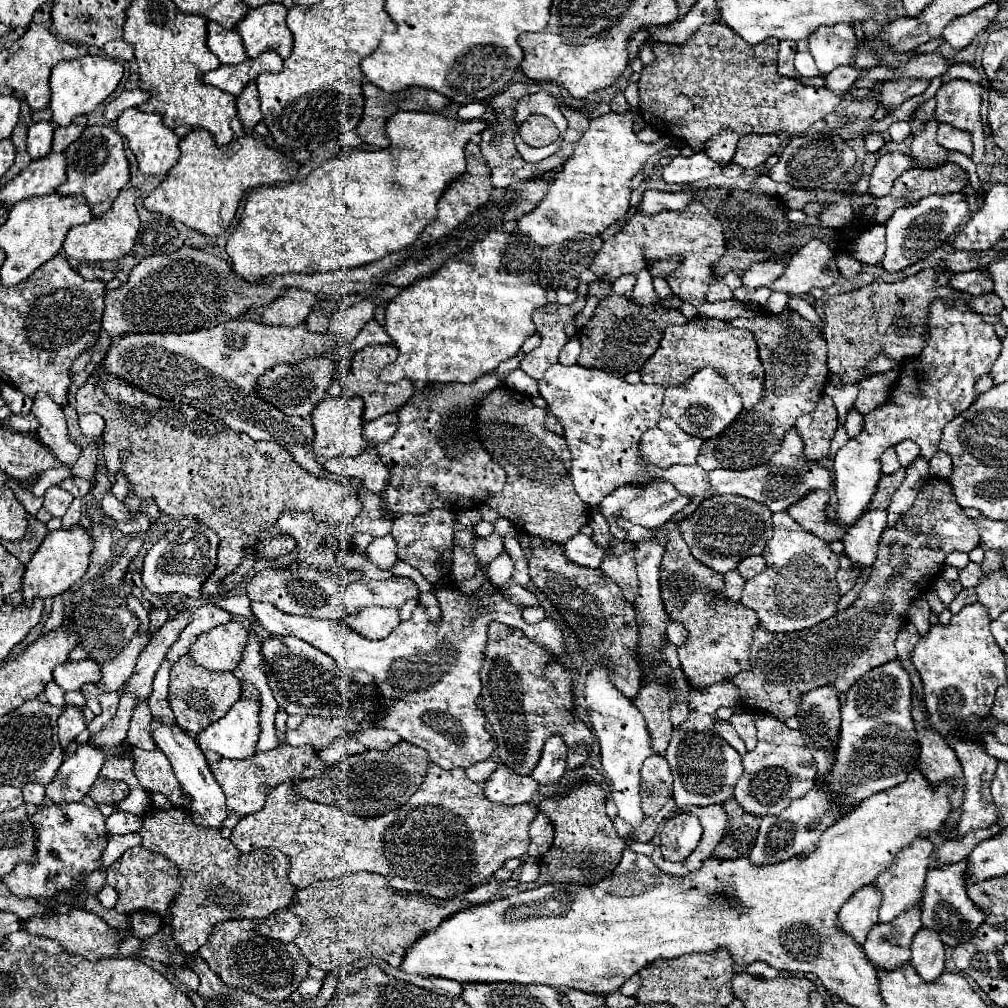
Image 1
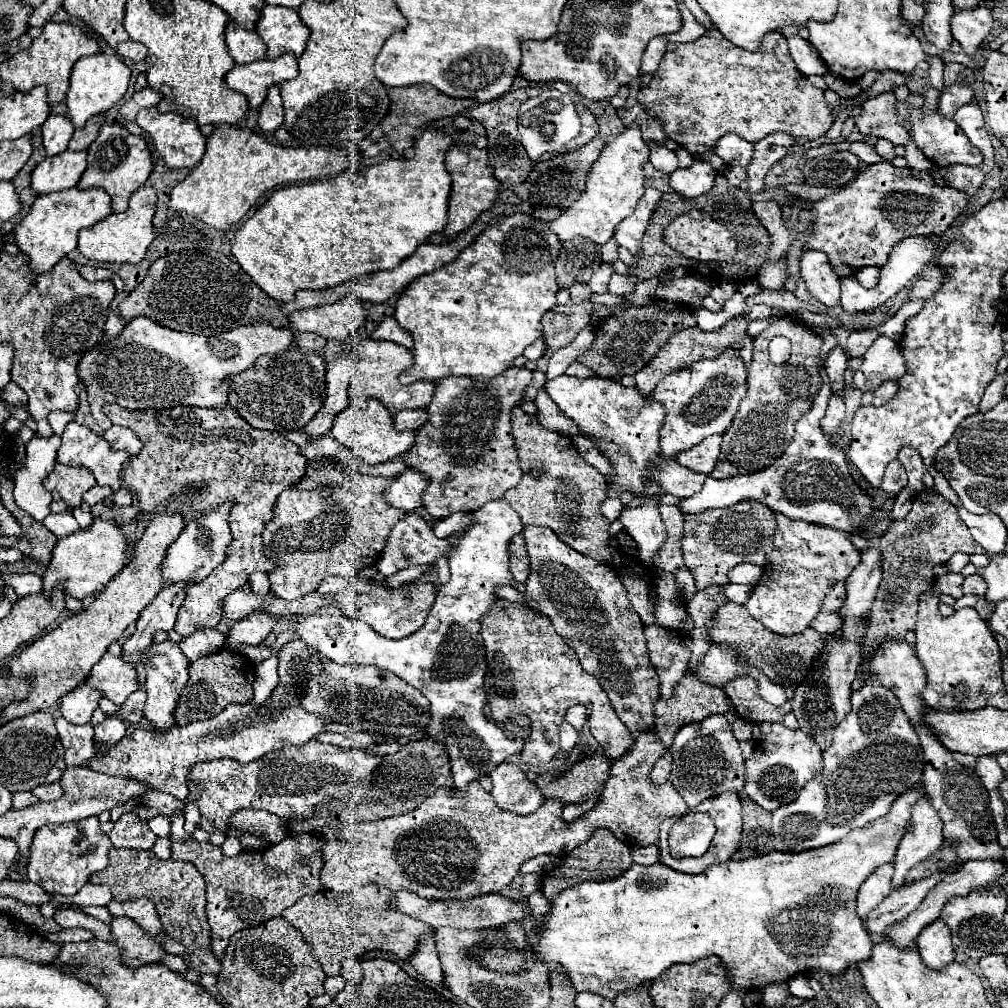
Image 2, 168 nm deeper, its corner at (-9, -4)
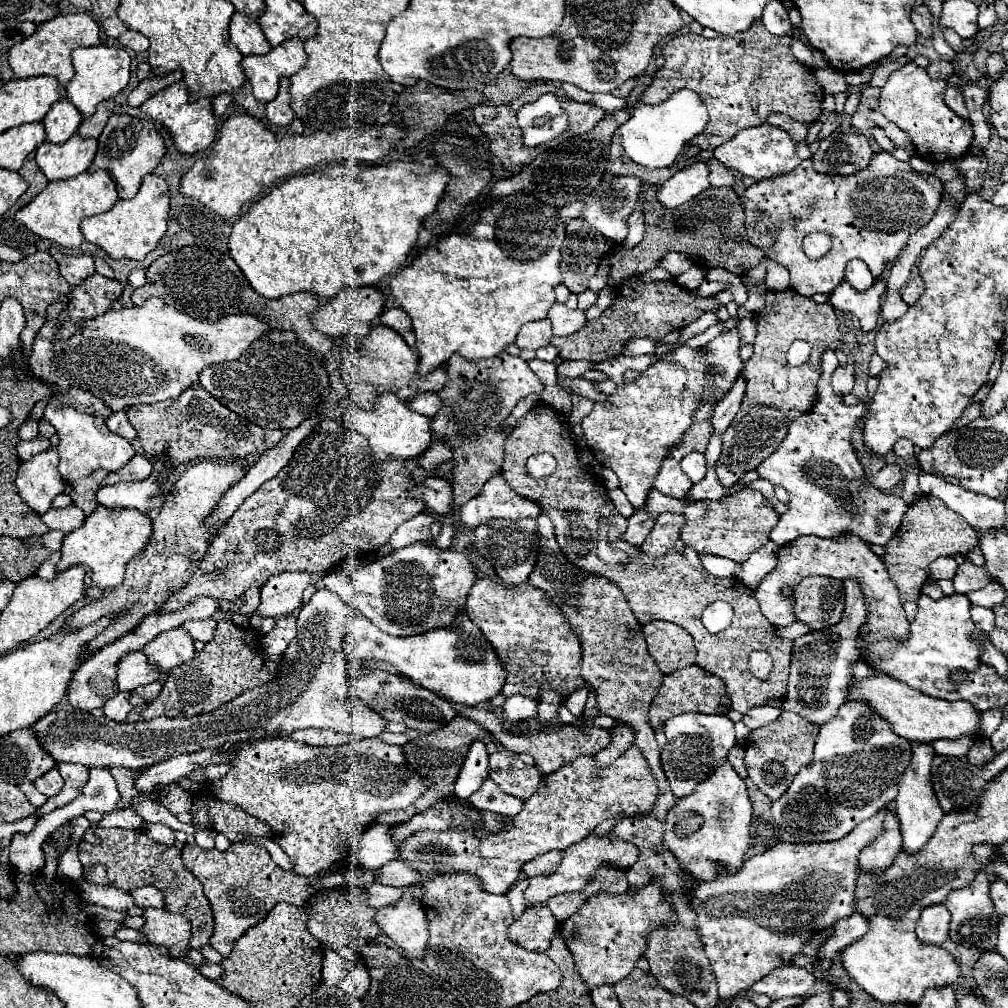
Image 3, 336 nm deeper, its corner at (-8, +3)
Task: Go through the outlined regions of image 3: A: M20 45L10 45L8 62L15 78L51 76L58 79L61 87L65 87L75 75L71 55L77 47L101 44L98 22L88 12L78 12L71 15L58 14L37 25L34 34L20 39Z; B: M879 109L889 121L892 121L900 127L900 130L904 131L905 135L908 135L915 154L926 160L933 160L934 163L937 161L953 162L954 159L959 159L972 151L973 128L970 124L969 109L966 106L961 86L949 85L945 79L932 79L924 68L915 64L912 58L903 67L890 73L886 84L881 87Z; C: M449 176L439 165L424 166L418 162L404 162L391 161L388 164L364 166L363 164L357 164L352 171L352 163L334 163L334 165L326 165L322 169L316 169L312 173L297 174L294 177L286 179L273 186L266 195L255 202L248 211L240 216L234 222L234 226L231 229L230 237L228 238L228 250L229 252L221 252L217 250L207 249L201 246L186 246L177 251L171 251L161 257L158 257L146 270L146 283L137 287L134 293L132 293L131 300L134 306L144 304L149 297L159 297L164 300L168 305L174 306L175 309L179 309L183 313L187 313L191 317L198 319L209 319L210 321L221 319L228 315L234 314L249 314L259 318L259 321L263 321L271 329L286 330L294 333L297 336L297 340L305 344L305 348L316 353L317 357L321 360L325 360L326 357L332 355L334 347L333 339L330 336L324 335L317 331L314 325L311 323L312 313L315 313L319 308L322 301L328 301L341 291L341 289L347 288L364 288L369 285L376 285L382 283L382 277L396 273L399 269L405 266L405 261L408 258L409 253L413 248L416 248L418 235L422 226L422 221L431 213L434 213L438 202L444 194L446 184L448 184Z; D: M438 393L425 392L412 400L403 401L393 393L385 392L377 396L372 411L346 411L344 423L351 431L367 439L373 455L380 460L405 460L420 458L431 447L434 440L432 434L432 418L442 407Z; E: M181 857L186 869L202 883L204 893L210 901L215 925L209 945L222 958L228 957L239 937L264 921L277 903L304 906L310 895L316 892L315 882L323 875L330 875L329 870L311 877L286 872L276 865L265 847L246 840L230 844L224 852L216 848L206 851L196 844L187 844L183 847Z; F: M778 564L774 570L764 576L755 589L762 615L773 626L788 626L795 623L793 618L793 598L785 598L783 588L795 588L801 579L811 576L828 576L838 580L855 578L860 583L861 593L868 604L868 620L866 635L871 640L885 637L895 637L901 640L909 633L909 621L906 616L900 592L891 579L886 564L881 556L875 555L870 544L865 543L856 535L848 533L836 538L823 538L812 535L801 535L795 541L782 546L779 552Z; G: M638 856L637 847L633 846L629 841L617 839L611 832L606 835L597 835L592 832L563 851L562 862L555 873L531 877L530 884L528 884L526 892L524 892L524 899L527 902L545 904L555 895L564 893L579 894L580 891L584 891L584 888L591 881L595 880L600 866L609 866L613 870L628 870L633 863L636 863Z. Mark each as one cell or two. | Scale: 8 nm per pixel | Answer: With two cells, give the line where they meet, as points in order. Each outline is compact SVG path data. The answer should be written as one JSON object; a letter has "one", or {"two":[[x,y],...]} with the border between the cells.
{"A":"one","B":{"two":[[948,84],[943,90],[943,100],[955,112],[968,119]]},"C":{"two":[[229,252],[249,285],[264,297],[277,298],[306,291],[321,301]]},"D":{"two":[[408,402],[414,410],[431,418]]},"E":"one","F":"one","G":"one"}

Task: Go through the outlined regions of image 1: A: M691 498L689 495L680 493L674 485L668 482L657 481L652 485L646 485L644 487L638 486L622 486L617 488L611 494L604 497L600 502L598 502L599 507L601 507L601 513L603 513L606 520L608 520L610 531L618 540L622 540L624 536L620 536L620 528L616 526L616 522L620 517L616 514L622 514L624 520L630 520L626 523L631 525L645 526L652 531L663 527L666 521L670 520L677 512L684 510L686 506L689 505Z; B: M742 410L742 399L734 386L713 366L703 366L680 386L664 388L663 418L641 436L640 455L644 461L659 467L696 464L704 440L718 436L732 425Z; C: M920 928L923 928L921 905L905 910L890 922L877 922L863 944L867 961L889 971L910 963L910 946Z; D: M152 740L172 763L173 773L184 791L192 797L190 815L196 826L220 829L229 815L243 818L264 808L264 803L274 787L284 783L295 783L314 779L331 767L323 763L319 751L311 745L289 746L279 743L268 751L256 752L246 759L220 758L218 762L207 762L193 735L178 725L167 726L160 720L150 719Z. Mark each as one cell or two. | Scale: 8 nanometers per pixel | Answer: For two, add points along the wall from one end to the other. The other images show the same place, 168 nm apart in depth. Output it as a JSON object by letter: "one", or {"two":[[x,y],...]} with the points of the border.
{"A":"one","B":{"two":[[663,418],[669,417],[691,435],[704,439]]},"C":"one","D":{"two":[[207,762],[206,765],[224,796],[226,811],[229,814]]}}

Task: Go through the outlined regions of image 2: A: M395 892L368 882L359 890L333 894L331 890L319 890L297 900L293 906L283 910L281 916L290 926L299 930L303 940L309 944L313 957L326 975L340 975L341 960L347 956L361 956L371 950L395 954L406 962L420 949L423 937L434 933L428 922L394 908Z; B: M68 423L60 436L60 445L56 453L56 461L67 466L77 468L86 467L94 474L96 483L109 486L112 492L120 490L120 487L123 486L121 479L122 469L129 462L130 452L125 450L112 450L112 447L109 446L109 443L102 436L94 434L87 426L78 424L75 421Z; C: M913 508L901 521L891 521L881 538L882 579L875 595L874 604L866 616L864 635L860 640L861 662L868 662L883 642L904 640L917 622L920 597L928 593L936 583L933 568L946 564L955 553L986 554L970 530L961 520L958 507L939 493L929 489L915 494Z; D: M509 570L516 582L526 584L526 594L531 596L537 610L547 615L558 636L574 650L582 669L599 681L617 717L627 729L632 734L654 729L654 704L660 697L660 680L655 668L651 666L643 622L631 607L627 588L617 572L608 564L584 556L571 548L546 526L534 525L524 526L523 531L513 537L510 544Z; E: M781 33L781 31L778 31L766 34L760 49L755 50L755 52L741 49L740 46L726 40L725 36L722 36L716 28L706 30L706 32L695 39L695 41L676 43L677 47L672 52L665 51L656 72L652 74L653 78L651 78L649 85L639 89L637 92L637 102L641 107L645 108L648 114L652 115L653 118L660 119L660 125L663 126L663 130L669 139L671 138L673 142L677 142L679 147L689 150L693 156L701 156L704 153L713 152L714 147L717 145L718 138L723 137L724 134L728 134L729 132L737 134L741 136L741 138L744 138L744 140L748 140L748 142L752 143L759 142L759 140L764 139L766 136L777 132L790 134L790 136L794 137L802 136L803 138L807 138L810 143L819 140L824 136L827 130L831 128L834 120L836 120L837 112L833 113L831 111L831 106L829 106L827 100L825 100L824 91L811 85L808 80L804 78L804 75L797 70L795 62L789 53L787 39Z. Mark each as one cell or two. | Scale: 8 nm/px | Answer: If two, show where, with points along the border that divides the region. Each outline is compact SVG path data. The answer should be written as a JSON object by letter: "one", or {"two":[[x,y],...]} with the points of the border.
{"A":"one","B":"one","C":"one","D":{"two":[[520,533],[524,540],[529,561],[526,583]]},"E":"one"}

